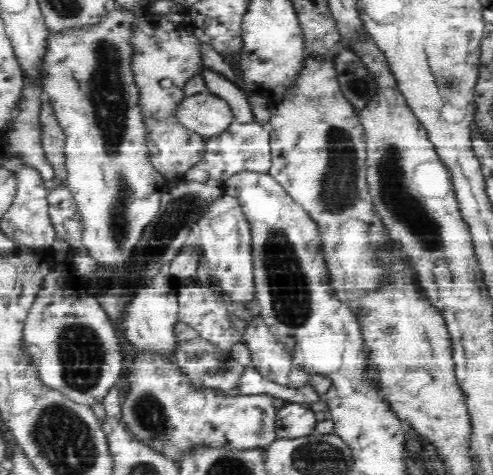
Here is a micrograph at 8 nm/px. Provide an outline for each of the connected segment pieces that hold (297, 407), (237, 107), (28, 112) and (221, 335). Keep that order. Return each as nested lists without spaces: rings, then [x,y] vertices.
[[[286,403],[286,406],[277,412],[277,438],[302,438],[316,433],[318,420],[314,413],[312,409],[302,407],[300,403]]]
[[[204,69],[202,75],[206,81],[208,92],[228,102],[236,121],[241,123],[253,121],[250,103],[240,87],[237,87],[230,79],[221,77],[208,69]]]
[[[26,80],[22,97],[25,103],[17,116],[15,129],[8,134],[9,144],[28,166],[33,166],[45,180],[55,177],[54,167],[45,155],[42,144],[43,126],[41,123],[41,108],[44,103],[42,88]]]
[[[210,285],[177,288],[178,320],[192,328],[218,350],[229,352],[242,333],[230,324],[227,301],[219,299]]]

